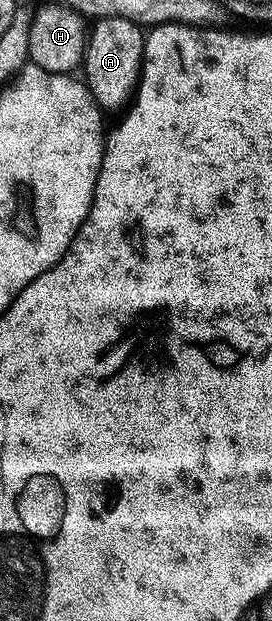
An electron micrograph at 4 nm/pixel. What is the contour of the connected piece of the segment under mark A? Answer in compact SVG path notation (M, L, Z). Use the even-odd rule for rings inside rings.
M123 17L98 19L92 24L85 44L83 82L92 93L97 106L106 112L120 112L137 94L141 64L145 61L145 36L146 32L138 23L132 23Z

